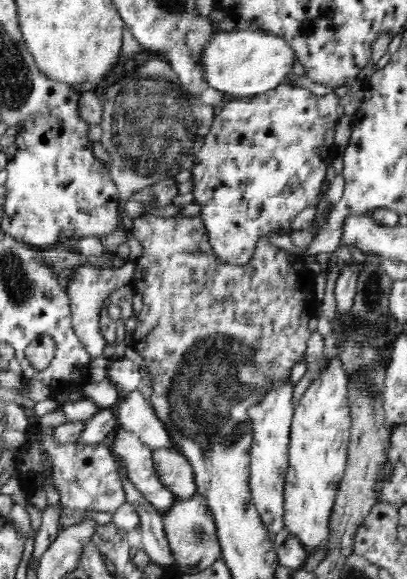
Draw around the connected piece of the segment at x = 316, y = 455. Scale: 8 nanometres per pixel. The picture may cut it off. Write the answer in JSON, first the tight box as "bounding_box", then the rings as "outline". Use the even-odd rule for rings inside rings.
{"bounding_box":[284,357,352,553],"outline":[[[336,357],[327,365],[327,369],[319,375],[319,379],[307,389],[300,398],[299,405],[294,408],[290,427],[290,443],[288,449],[289,468],[284,484],[284,527],[303,542],[305,550],[314,553],[324,548],[330,537],[330,516],[335,504],[338,485],[342,481],[348,458],[348,445],[352,415],[348,395],[348,377],[345,376],[341,362]]]}

